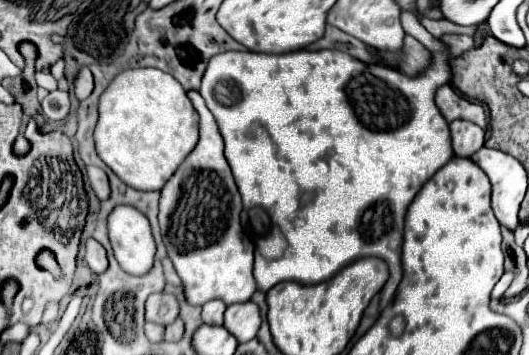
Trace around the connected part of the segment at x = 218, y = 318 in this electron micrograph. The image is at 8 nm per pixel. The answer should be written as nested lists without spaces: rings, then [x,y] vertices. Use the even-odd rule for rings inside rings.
[[[211,300],[211,302],[207,302],[205,306],[203,306],[203,322],[205,324],[217,324],[217,326],[221,326],[223,324],[223,312],[225,312],[225,302],[221,302],[221,300]]]

